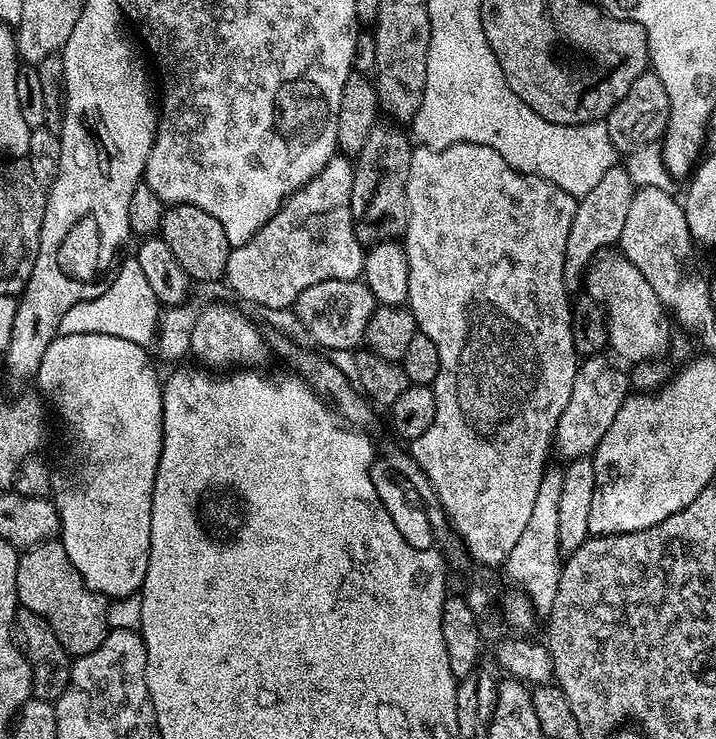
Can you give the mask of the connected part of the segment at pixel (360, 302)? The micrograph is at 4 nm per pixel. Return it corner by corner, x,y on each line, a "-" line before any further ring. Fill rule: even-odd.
363,279
359,280
327,280
314,282
314,286
306,286
302,294
298,294
294,305
295,319
302,323
308,331
313,345
327,351
353,351
361,347
364,331
377,307
374,294
370,294

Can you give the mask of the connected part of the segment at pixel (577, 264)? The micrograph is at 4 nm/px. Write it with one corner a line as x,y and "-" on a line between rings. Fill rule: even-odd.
613,166
606,170
605,176
590,190
590,194
579,197
574,222
570,226
570,238
566,238
566,258
564,259
564,284
569,293
581,291
582,281
589,265
601,252
611,249
626,226
626,214
630,211
630,202
634,185
627,167

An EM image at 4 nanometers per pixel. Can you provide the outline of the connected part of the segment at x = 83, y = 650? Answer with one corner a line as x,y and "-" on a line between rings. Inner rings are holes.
59,539
47,540
45,544
36,544
33,548
19,553
18,574
16,575
16,599
19,607
34,610
46,622
50,622
50,630
58,634
58,642
75,658
85,656
108,637
108,606
107,596
92,592
82,582
78,570
66,558
66,550
60,545

